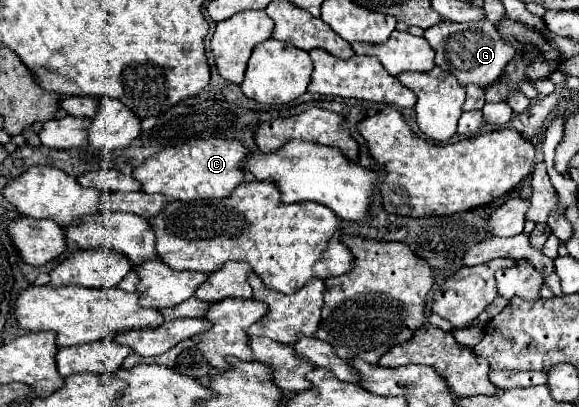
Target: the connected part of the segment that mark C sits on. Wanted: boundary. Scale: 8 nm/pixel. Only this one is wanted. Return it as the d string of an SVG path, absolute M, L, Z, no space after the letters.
M191 140L181 146L165 148L163 152L147 158L133 170L133 178L141 182L141 190L147 194L165 194L173 200L197 200L197 198L227 198L235 186L239 186L247 174L241 168L243 158L249 154L239 140Z

